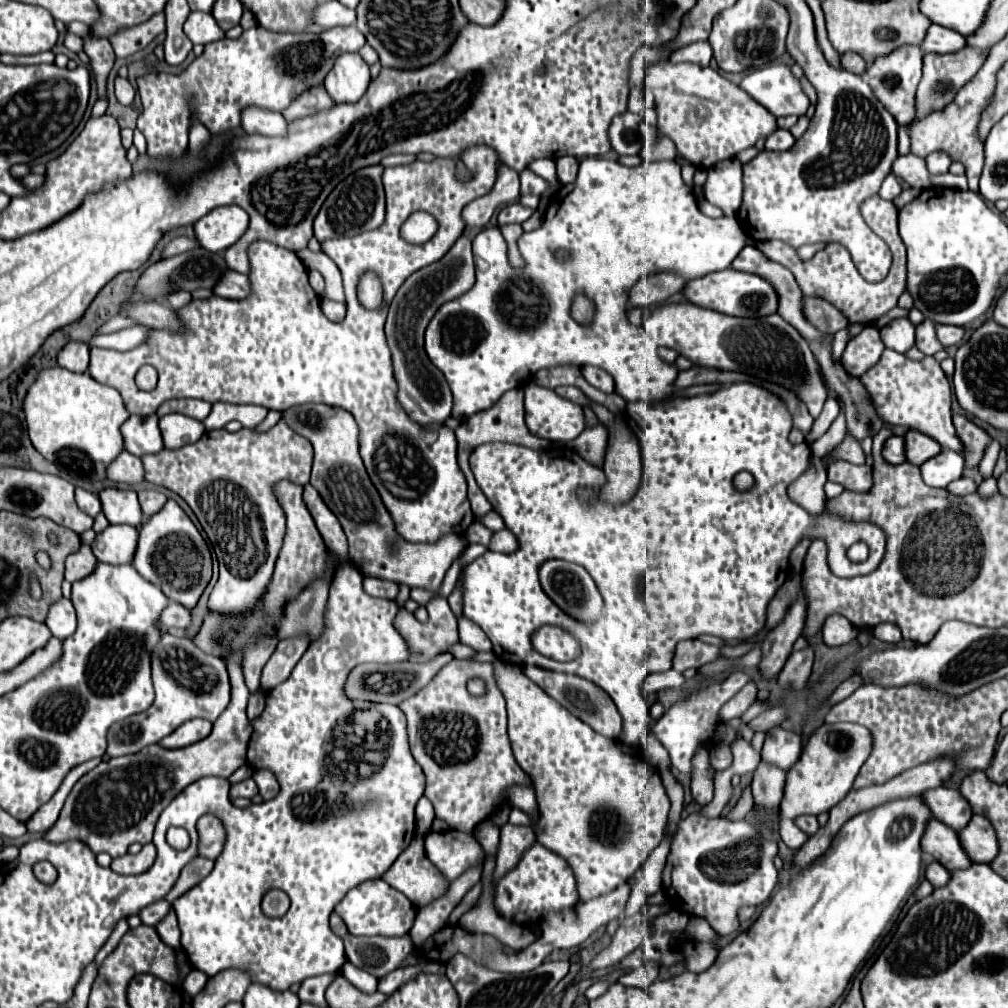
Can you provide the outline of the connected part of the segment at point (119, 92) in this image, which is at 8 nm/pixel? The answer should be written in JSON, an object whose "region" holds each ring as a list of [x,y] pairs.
{"region":[[[121,76],[115,78],[115,96],[117,96],[117,100],[119,100],[121,104],[125,104],[125,106],[129,106],[129,104],[133,102],[135,90],[133,90],[133,86],[127,82],[127,78],[121,78]]]}

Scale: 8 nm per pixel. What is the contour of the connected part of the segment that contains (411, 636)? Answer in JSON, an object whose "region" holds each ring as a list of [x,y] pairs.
{"region":[[[433,598],[427,604],[427,610],[429,620],[425,626],[412,628],[412,625],[424,623],[405,609],[400,609],[394,620],[394,626],[409,644],[409,662],[433,660],[433,656],[447,652],[449,646],[459,642],[457,618],[449,608],[447,599]]]}

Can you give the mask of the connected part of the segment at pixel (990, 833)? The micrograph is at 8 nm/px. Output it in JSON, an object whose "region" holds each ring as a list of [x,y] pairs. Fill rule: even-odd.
{"region":[[[975,814],[969,824],[961,832],[957,832],[957,836],[961,840],[961,846],[965,848],[965,854],[973,862],[989,864],[999,852],[995,830],[985,816]]]}

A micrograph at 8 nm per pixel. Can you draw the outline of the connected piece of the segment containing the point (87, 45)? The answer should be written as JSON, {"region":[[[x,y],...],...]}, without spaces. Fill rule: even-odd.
{"region":[[[89,32],[83,36],[83,52],[89,56],[89,68],[97,82],[97,96],[105,98],[105,80],[115,62],[113,48],[107,38],[99,38],[97,34]]]}

